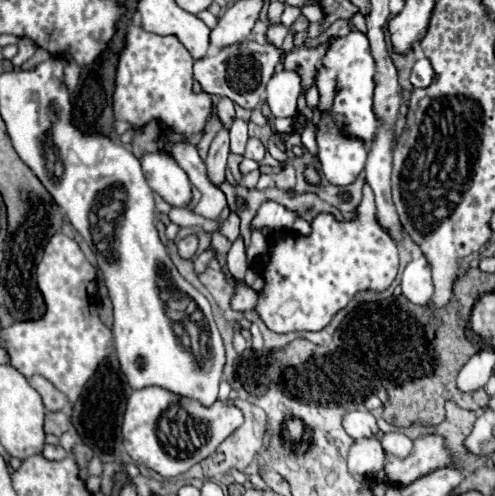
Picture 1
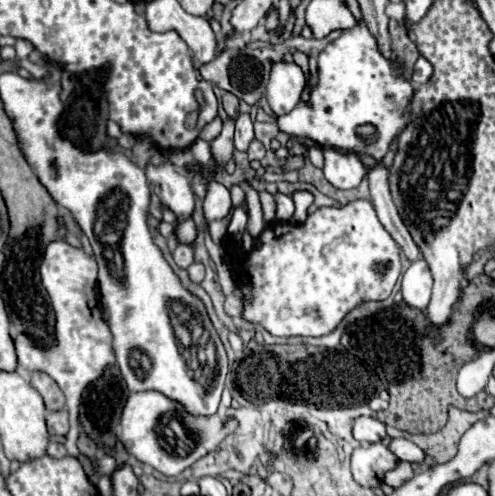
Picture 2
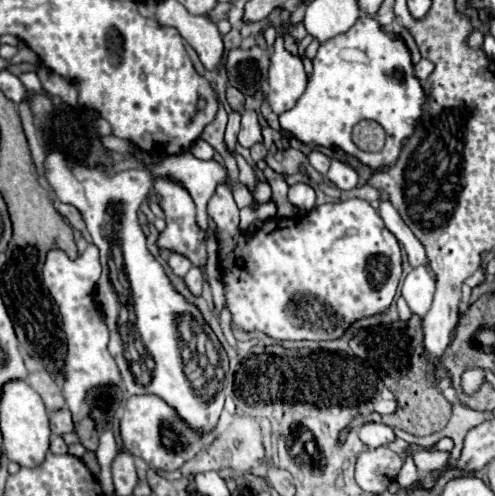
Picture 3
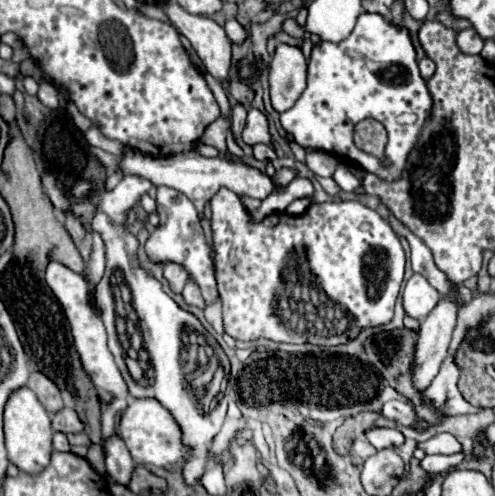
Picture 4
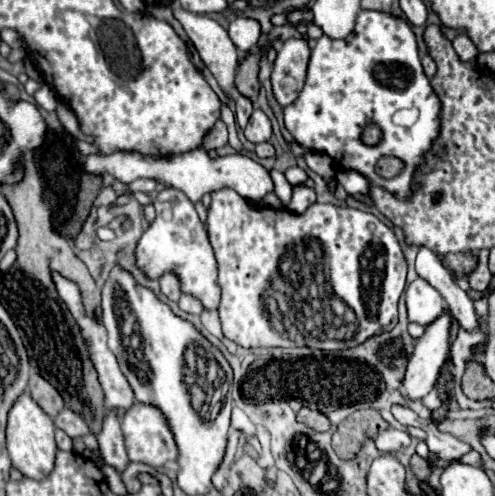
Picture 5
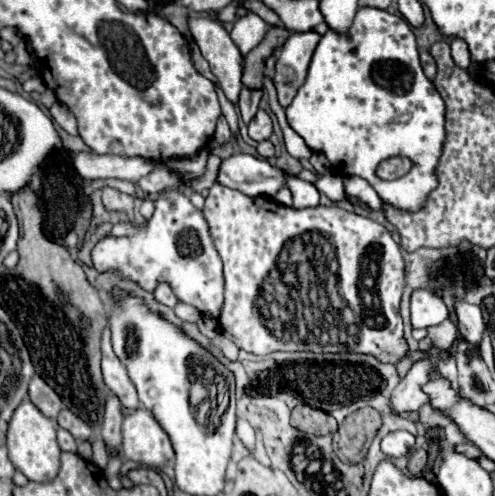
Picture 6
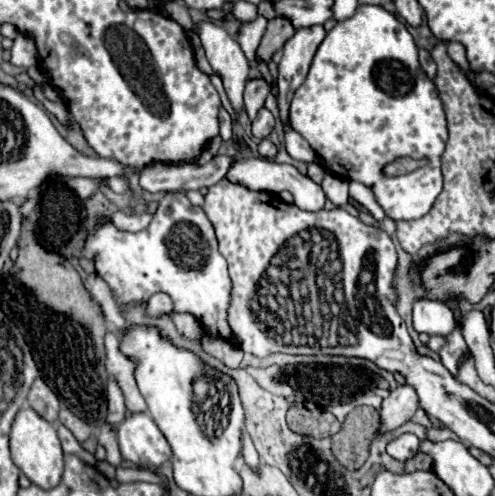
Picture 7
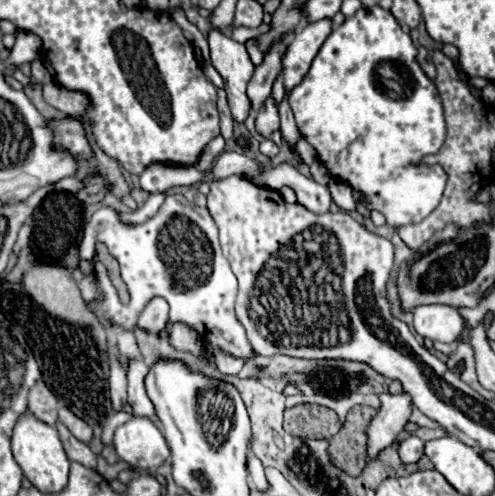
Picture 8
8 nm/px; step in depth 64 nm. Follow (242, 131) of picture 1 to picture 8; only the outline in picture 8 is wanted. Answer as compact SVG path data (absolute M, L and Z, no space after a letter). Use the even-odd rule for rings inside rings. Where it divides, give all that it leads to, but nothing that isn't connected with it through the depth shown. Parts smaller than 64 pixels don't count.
M268 98L268 100L262 104L262 108L260 108L258 116L256 116L256 132L262 134L264 138L268 138L268 136L270 136L274 130L278 130L278 128L280 128L278 108L276 108L274 98Z

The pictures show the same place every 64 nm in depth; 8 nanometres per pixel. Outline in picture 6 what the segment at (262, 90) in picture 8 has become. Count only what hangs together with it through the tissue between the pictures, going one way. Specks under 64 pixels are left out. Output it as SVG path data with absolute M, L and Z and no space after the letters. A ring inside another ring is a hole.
M244 88L244 90L240 92L238 108L240 108L240 116L242 116L242 120L244 120L246 124L254 118L254 114L256 114L256 110L258 110L260 96L262 96L260 90L248 90L248 88Z

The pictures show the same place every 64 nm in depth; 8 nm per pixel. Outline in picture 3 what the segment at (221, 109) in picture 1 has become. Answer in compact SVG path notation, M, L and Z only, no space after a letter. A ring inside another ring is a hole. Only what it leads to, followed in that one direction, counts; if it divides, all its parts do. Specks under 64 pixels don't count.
M228 88L226 90L226 102L230 104L230 108L234 110L234 112L244 112L244 94L240 92L240 90L236 90L236 88Z

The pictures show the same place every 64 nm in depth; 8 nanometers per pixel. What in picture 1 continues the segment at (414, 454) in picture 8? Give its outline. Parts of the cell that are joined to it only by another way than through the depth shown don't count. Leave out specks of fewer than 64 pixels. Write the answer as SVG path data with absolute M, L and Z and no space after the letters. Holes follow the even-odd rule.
M350 410L350 412L346 412L344 418L342 418L342 426L356 440L366 438L366 436L376 436L380 432L374 414L368 412L368 410Z

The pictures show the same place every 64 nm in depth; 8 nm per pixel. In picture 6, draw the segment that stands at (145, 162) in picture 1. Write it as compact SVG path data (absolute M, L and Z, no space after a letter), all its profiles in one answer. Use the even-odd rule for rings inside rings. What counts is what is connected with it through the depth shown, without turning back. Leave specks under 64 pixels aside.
M176 188L160 192L154 216L138 234L102 238L92 250L92 262L98 270L118 270L122 276L140 282L144 290L154 290L160 282L168 282L180 302L188 302L212 318L220 316L224 304L222 260L210 238L204 214Z

